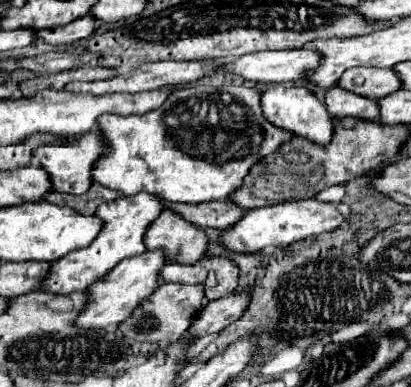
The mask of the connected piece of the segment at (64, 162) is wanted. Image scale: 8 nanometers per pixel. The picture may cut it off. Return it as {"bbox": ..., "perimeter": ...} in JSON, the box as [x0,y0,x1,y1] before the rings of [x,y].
{"bbox":[34,131,110,195],"perimeter":[[[88,131],[88,133],[80,135],[78,139],[74,139],[70,145],[44,145],[44,147],[38,147],[34,155],[38,157],[40,165],[50,175],[50,181],[52,181],[56,191],[82,195],[92,185],[92,169],[94,169],[96,161],[100,159],[100,153],[104,157],[104,153],[108,153],[108,149],[110,147],[108,147],[108,141],[102,135],[102,131]]]}

